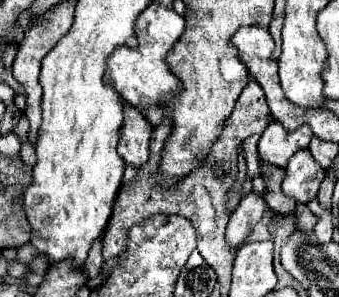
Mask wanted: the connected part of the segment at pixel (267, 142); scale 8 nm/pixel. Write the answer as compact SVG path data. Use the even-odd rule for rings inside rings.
M271 122L259 140L259 158L267 164L285 168L289 158L309 146L309 140L313 138L313 132L307 124L297 128L295 132L285 132L285 128L277 122Z

